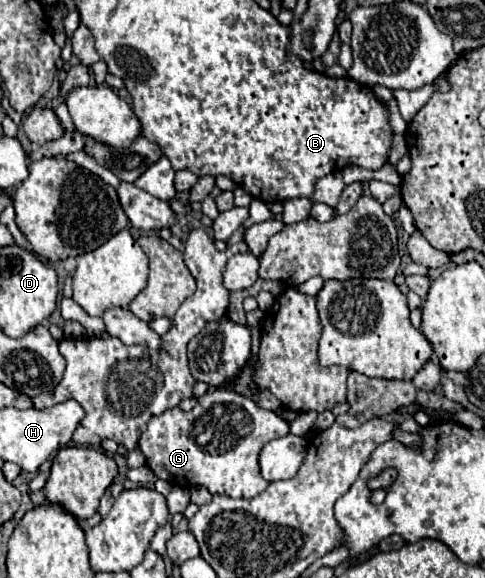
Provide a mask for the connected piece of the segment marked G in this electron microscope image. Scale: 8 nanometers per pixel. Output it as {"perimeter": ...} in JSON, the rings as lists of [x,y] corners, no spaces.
{"perimeter":[[[210,390],[198,398],[190,412],[170,408],[160,416],[152,416],[138,446],[150,470],[172,486],[206,486],[210,494],[254,498],[268,486],[258,466],[262,446],[288,432],[286,420],[260,408],[252,398],[234,390]]]}

